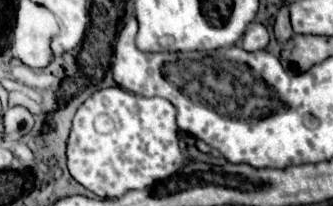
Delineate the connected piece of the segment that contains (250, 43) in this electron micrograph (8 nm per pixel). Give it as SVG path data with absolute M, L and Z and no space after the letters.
M250 23L250 27L246 29L246 35L242 37L242 47L246 51L260 51L268 45L268 31L264 25L260 23Z

